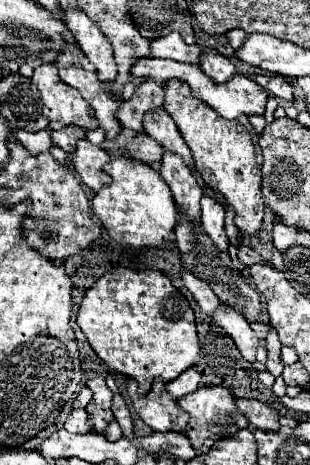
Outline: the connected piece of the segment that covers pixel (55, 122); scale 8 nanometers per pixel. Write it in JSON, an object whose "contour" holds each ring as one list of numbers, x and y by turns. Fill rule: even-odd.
{"contour":[[55,64,37,66,31,82,39,88,43,100,43,114,49,118,49,128,59,130,69,124,81,128,97,128,95,114,83,96,59,80]]}

